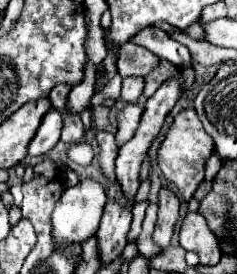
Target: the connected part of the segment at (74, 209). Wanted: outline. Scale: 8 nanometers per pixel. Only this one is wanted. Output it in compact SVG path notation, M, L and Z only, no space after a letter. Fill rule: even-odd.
M92 179L80 181L78 185L66 189L58 199L58 205L52 213L52 227L54 227L54 247L64 249L68 243L84 243L86 239L94 237L98 231L98 223L102 217L102 209L106 205L106 191Z

